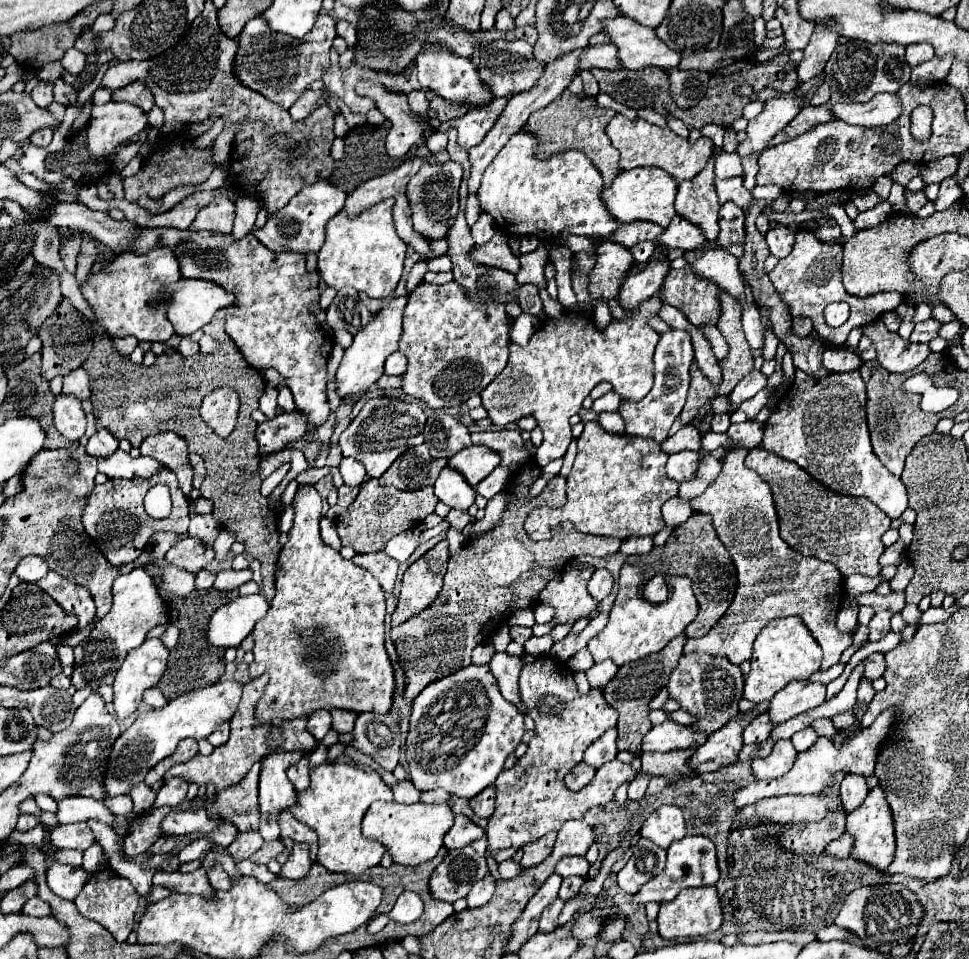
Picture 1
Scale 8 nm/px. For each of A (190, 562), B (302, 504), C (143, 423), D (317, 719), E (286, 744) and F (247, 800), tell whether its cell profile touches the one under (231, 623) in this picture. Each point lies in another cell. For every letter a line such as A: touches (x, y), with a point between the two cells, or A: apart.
A: apart
B: touches (261, 617)
C: touches (264, 596)
D: apart
E: apart
F: apart

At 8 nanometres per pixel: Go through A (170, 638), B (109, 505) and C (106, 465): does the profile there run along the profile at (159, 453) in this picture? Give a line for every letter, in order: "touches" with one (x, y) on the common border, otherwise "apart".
A: apart
B: touches (177, 480)
C: touches (153, 458)

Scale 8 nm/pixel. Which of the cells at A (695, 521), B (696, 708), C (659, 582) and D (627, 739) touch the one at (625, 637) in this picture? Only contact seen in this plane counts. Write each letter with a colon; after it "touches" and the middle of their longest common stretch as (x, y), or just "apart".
A: touches (693, 594)
B: apart
C: touches (661, 601)
D: touches (652, 653)

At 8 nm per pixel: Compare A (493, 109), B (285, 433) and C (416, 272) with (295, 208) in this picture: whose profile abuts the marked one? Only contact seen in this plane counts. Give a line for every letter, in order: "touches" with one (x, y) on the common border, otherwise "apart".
A: apart
B: apart
C: apart

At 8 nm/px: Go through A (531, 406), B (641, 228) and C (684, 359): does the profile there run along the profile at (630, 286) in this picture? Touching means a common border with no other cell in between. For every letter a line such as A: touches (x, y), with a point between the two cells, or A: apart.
A: touches (645, 301)
B: apart
C: apart

